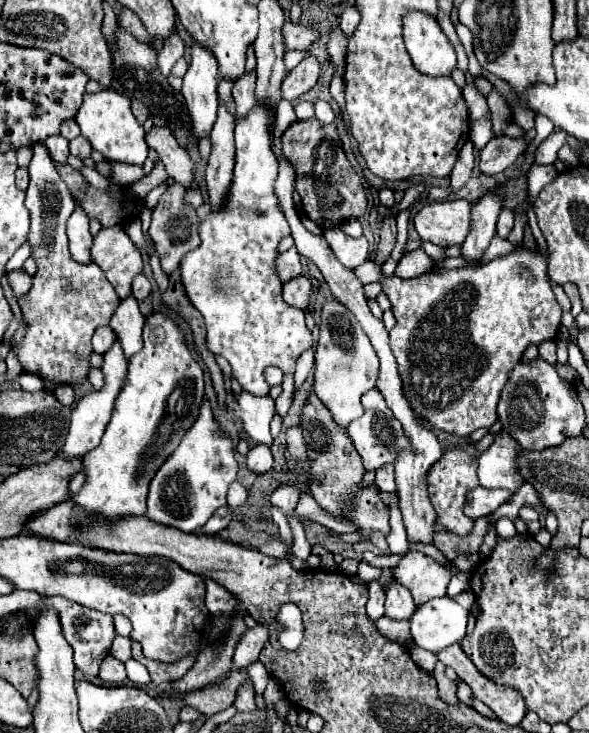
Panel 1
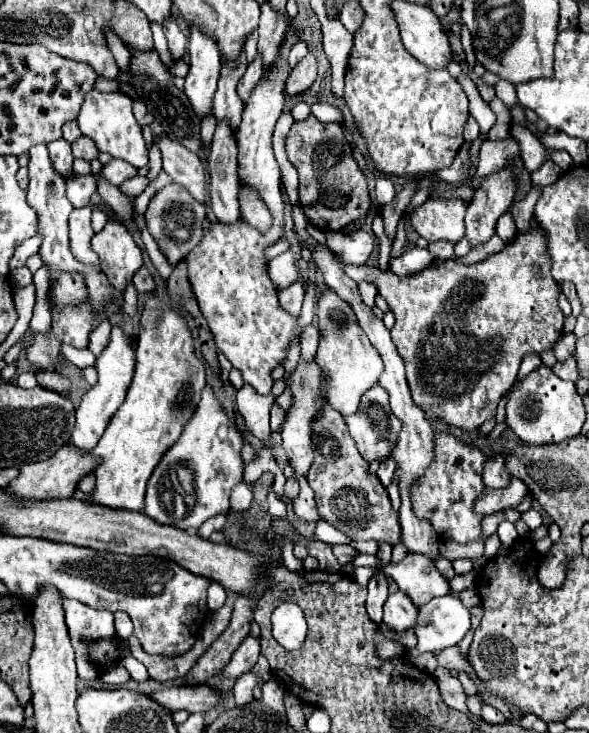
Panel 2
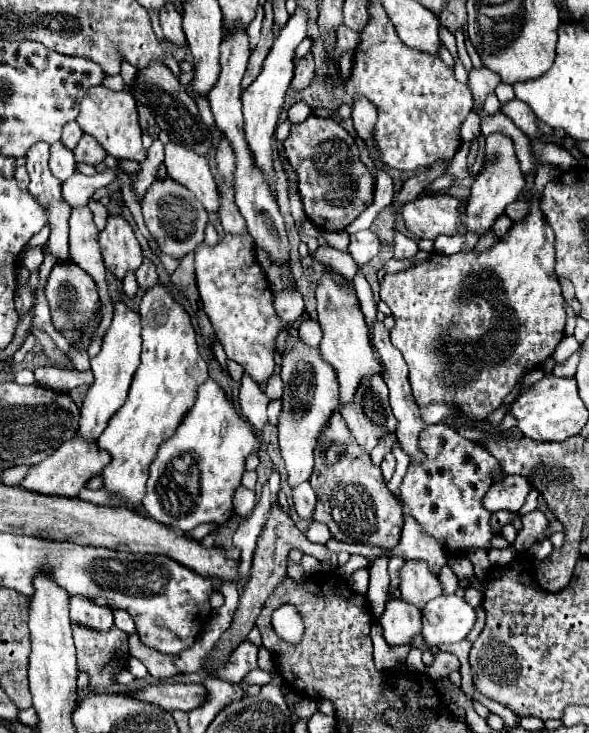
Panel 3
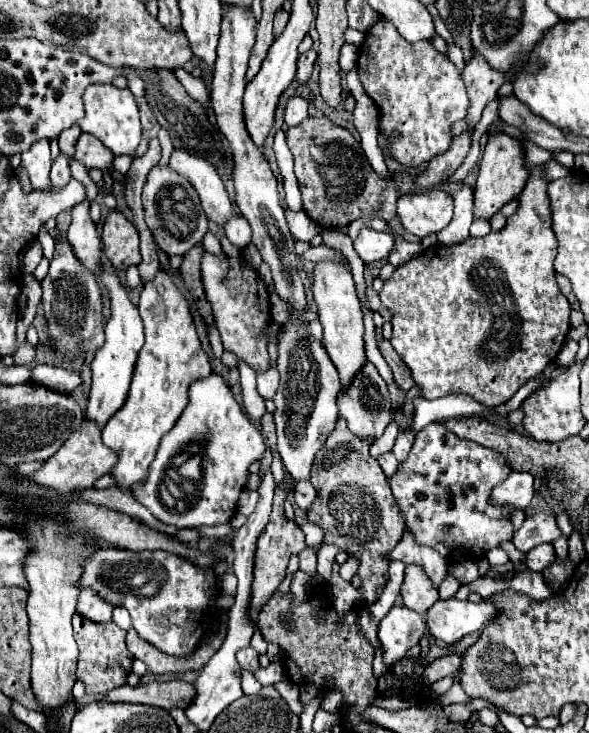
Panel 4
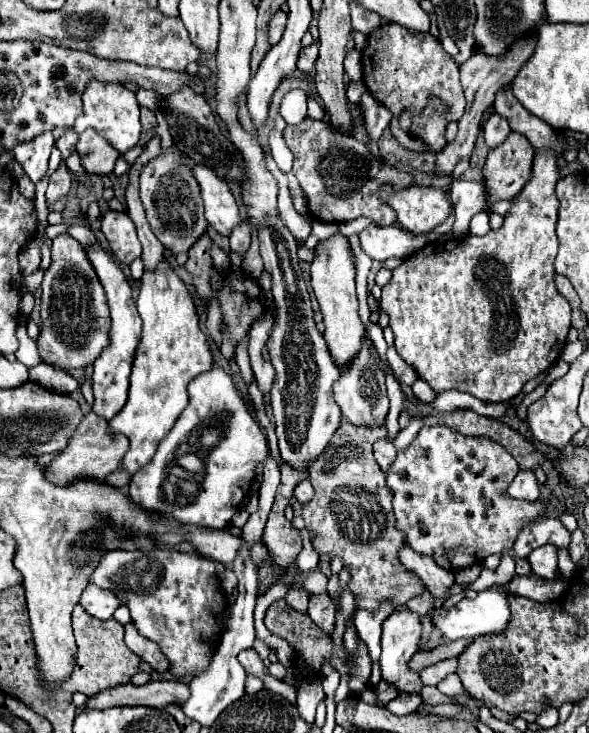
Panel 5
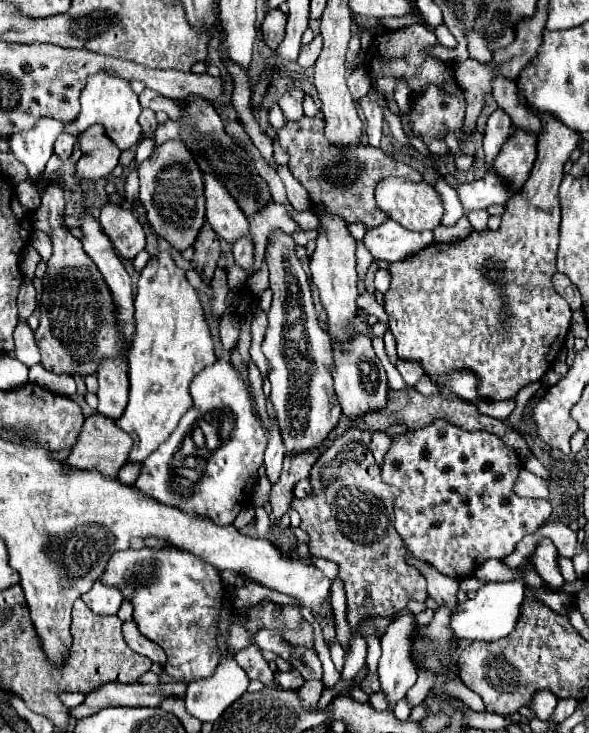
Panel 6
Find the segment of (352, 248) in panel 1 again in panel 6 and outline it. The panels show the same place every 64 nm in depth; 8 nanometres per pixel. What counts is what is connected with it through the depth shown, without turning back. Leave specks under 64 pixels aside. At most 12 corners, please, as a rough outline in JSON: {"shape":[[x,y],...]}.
{"shape":[[394,220],[366,230],[364,246],[386,262],[406,260],[434,242]]}

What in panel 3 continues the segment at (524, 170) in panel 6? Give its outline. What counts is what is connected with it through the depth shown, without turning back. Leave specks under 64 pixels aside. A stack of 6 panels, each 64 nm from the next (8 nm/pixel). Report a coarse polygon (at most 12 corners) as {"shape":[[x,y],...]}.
{"shape":[[486,136],[468,230],[486,234],[524,188],[514,142]]}

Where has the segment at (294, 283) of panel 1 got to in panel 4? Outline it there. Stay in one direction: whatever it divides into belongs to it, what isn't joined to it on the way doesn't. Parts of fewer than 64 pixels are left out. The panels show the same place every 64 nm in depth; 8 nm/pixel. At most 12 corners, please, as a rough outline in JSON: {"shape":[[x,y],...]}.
{"shape":[[270,294],[270,316],[276,324],[288,320],[288,308],[278,298]]}

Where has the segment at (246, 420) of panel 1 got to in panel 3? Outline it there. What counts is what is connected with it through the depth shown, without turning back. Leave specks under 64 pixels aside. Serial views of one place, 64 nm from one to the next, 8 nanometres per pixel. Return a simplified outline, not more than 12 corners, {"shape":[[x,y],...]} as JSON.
{"shape":[[250,378],[240,380],[240,410],[254,430],[266,424],[270,398]]}

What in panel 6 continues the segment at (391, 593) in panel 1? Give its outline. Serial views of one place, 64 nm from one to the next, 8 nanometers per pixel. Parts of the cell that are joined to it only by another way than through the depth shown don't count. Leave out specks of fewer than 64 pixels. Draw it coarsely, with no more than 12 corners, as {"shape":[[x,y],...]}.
{"shape":[[400,614],[382,636],[380,690],[392,712],[416,682],[410,660],[414,614]]}

